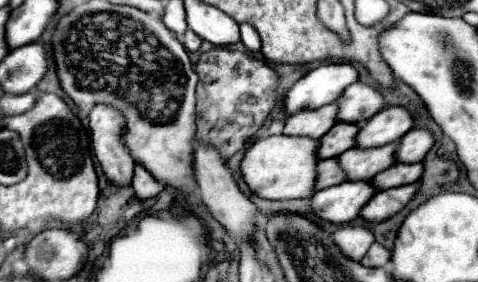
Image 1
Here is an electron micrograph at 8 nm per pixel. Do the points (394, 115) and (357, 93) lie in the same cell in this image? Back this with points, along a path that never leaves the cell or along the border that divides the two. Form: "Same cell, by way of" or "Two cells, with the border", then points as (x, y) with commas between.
Two cells, with the border (360, 125), (363, 124), (363, 122), (370, 120), (373, 116), (375, 116), (375, 114), (378, 114), (381, 110), (383, 110), (383, 108), (388, 107)

